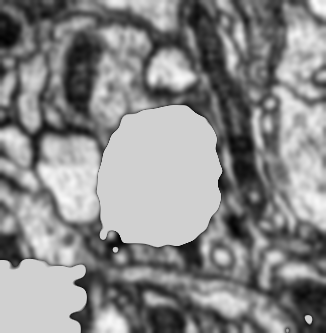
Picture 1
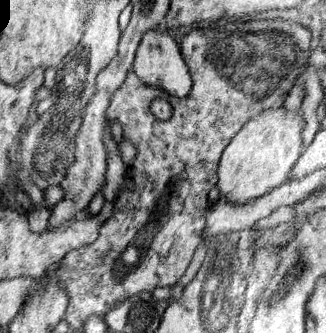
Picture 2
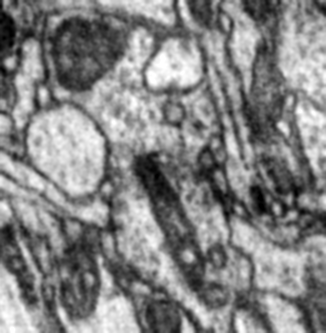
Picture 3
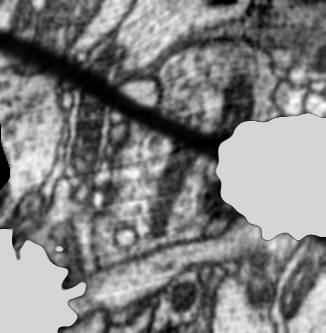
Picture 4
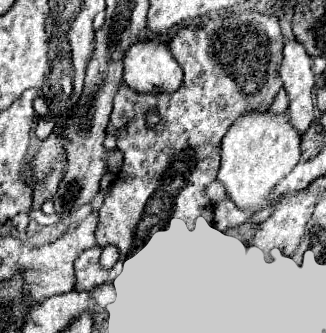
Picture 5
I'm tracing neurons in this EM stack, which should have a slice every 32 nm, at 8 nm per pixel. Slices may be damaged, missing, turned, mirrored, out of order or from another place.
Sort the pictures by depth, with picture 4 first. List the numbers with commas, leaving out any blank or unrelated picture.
4, 1, 5, 3, 2

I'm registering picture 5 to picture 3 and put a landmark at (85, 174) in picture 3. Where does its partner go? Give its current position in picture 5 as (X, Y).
(240, 174)

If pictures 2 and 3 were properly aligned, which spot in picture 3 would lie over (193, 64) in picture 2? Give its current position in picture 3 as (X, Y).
(144, 55)

